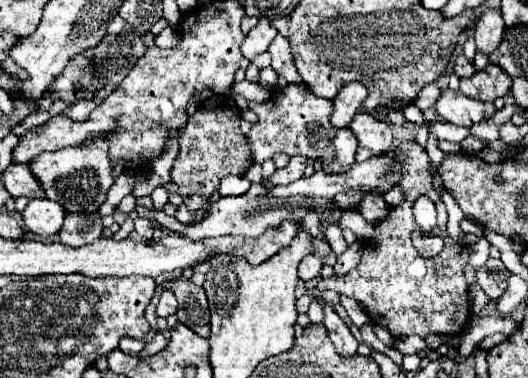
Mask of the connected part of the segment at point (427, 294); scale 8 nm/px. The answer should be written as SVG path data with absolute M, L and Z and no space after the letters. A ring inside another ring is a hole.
M405 139L397 145L395 159L401 159L401 163L405 163L405 175L401 175L399 183L405 201L395 207L389 207L387 217L375 225L373 237L363 243L361 261L353 271L341 277L323 277L317 283L317 289L331 289L355 299L367 311L369 319L377 325L385 325L393 337L419 335L425 339L433 333L457 335L465 329L469 319L469 285L463 273L469 261L469 249L453 241L445 231L447 209L439 199L437 191L433 189L429 175L429 157L425 149L415 139ZM417 195L427 195L437 207L439 217L433 233L443 237L445 247L433 259L423 259L411 245L411 233L417 229L411 207Z

